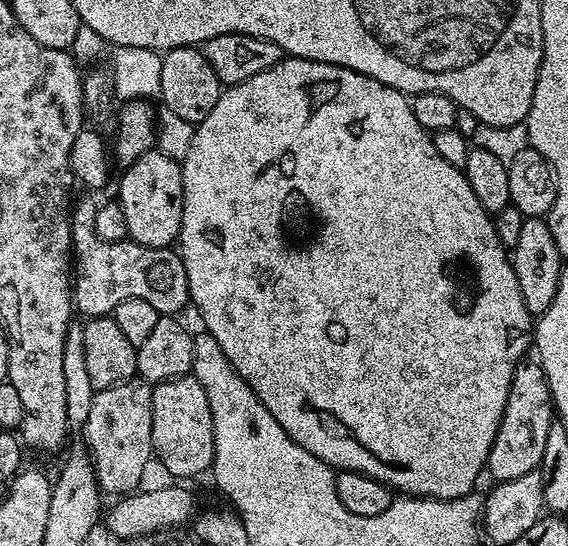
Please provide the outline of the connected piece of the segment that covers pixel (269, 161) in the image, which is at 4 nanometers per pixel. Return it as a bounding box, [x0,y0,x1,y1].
[177,56,536,500]

